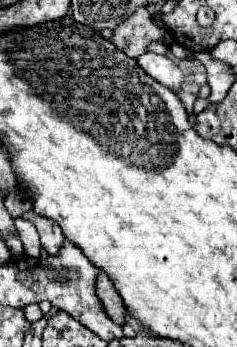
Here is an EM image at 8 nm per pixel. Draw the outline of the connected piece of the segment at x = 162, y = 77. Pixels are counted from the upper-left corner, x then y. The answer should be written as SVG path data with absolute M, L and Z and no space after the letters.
M143 53L137 63L143 67L143 71L147 75L151 75L155 81L163 83L165 87L173 89L173 91L179 91L183 87L183 73L181 69L177 67L175 61L171 61L169 57L165 55L157 55L157 53Z

